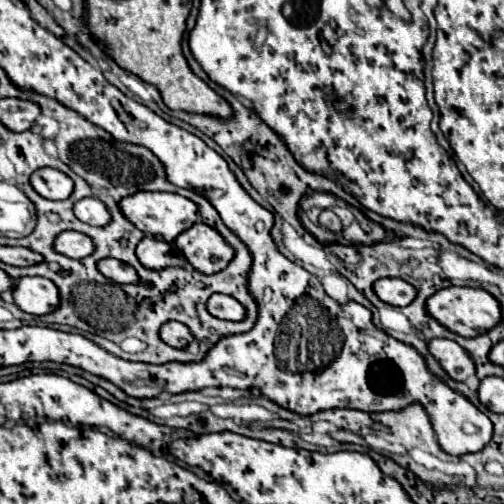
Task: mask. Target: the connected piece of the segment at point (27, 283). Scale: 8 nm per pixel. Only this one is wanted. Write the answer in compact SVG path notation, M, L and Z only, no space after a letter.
M40 276L20 278L12 290L12 296L14 296L14 304L20 310L36 316L52 312L60 302L58 288L48 278L40 278Z

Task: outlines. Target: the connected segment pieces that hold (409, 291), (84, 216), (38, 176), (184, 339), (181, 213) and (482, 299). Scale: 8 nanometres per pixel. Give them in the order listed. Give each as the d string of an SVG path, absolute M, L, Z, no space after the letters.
M380 278L372 290L382 302L390 306L408 306L416 298L416 288L412 288L402 278Z
M82 198L74 204L74 214L78 220L90 226L106 226L110 222L110 214L106 206L98 198Z
M38 168L30 176L30 184L46 200L66 200L74 190L74 182L54 168Z
M168 322L160 328L160 338L168 344L168 346L174 346L174 348L186 348L188 342L192 342L192 334L190 330L180 324L180 322Z
M136 192L132 196L126 196L118 202L120 212L124 214L126 220L130 220L136 228L140 228L144 234L150 234L158 240L164 242L172 242L180 232L188 230L196 220L198 220L198 206L188 200L182 198L178 194L170 194L170 192Z
M456 286L444 288L426 300L426 308L428 308L428 314L438 324L442 324L450 332L456 332L458 336L464 336L464 338L480 336L492 330L500 322L500 304L482 288L456 288Z

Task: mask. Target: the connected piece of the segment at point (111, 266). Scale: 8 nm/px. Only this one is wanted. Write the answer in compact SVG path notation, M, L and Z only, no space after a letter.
M104 258L104 260L98 260L96 262L96 268L110 280L118 282L118 284L134 284L138 282L138 276L136 276L136 270L120 260L114 260L114 258Z

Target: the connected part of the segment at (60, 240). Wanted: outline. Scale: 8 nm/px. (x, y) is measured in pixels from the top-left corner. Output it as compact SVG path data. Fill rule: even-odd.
M62 232L54 240L54 248L68 258L86 258L94 252L94 242L80 232Z

